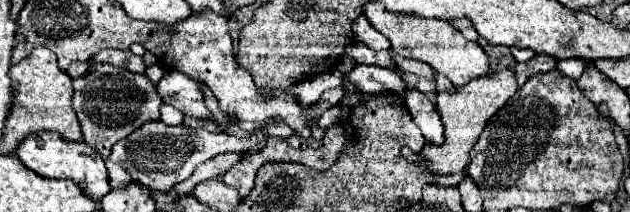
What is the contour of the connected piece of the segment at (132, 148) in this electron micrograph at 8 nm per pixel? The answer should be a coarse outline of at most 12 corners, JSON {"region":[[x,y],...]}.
{"region":[[143,124],[113,146],[133,180],[167,192],[221,152],[247,152],[265,126],[223,130]]}

